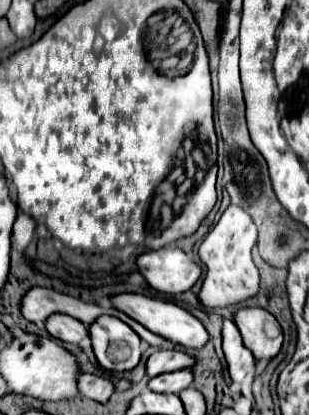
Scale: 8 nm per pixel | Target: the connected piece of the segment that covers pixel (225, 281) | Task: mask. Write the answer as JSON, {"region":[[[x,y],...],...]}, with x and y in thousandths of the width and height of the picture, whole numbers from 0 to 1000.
{"region":[[[741,494],[715,518],[709,537],[689,547],[689,557],[670,561],[670,571],[644,595],[644,619],[670,643],[657,692],[644,706],[644,725],[663,740],[696,745],[728,735],[767,735],[832,706],[838,653],[812,624],[812,600],[825,581],[832,581],[832,547],[819,528],[773,494]]]}

